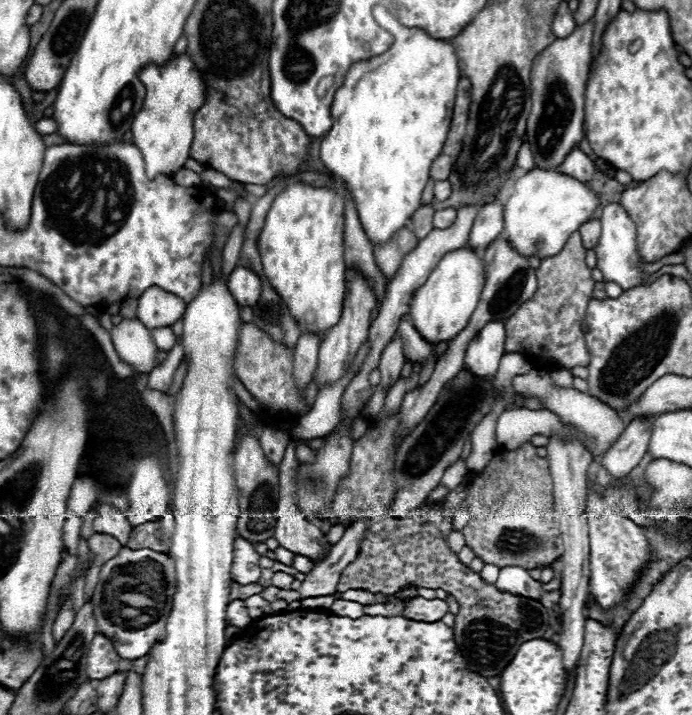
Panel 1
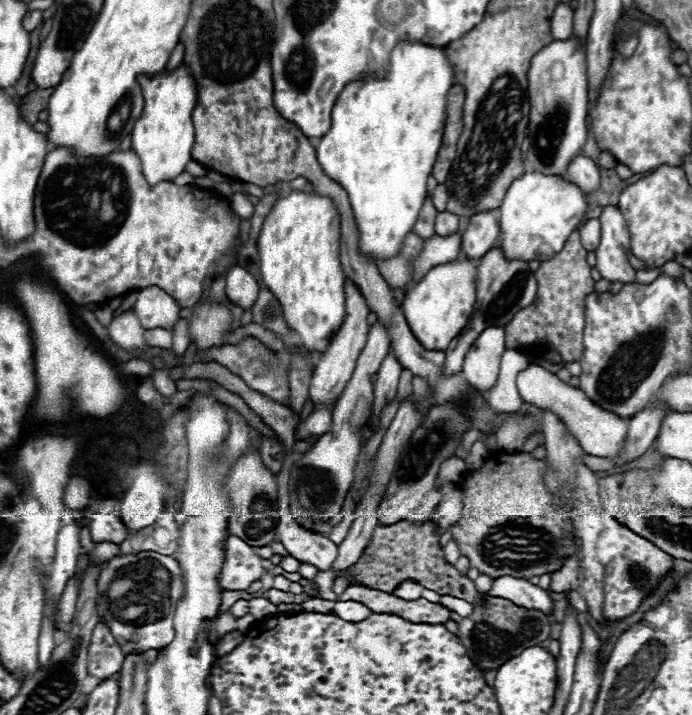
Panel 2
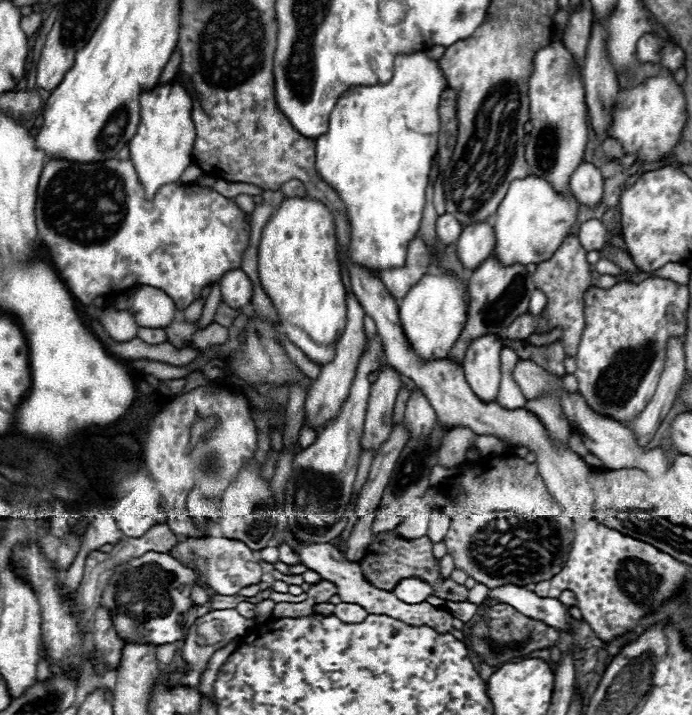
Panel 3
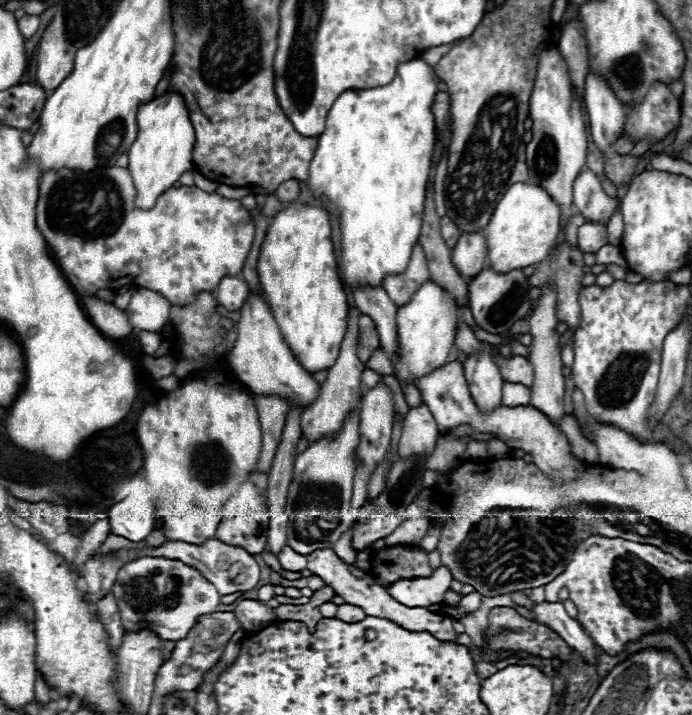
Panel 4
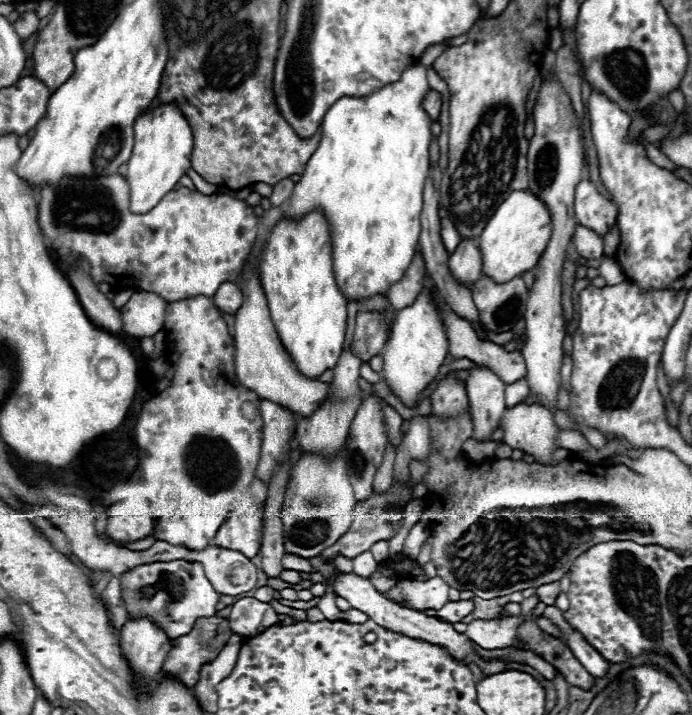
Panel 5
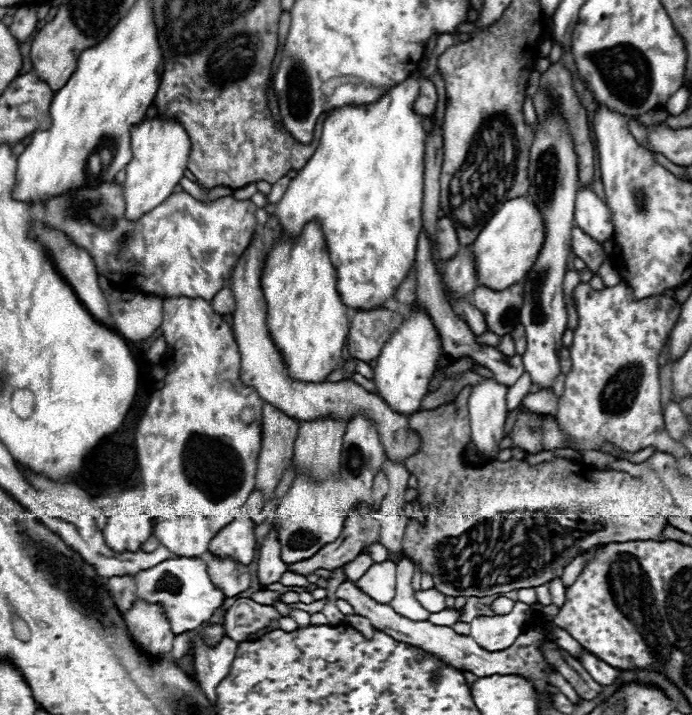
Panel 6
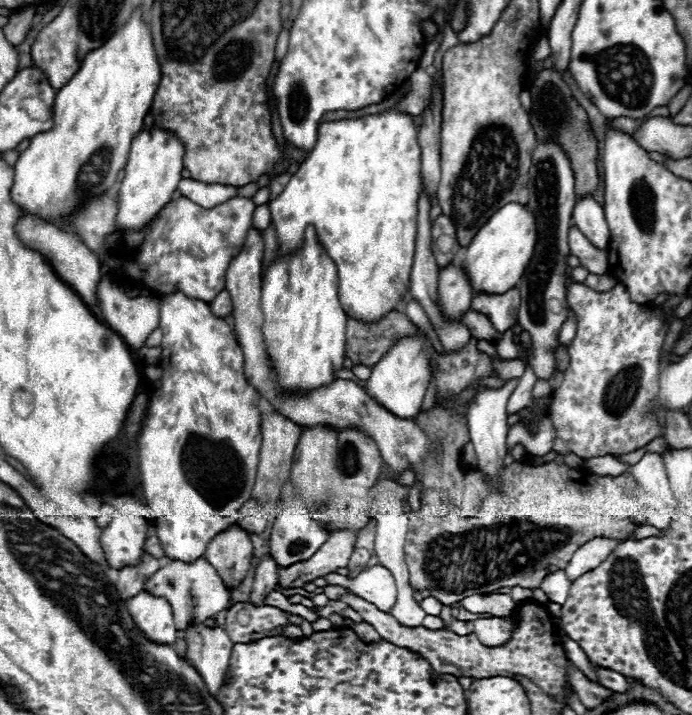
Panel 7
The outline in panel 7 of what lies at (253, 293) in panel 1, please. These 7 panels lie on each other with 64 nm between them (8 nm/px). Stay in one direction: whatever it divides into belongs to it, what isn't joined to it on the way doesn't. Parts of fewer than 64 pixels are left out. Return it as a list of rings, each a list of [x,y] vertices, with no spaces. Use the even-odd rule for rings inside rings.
[[[222,290],[210,304],[212,304],[212,312],[216,312],[216,316],[228,316],[232,312],[232,298],[226,290]]]

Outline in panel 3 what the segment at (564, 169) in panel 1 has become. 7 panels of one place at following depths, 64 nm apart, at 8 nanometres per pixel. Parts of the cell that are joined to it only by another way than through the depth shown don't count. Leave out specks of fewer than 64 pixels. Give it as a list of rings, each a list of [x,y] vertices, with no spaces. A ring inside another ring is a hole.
[[[582,160],[570,176],[570,190],[580,204],[596,206],[598,200],[602,198],[602,192],[604,192],[602,182],[604,180],[602,180],[600,170],[594,164]]]

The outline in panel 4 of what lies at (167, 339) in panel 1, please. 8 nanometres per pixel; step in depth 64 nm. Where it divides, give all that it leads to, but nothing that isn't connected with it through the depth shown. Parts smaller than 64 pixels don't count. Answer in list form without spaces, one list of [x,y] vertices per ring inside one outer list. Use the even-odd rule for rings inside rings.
[[[142,330],[142,332],[138,332],[136,336],[138,336],[138,340],[142,342],[142,348],[144,348],[144,352],[146,352],[148,356],[152,356],[154,350],[156,350],[156,348],[160,346],[160,342],[162,342],[162,334],[160,334],[160,332]]]

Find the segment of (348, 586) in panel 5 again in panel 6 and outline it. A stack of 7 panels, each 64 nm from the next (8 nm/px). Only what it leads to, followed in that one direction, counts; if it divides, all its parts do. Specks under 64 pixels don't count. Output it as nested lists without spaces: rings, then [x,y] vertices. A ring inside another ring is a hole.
[[[348,578],[338,586],[336,596],[342,598],[342,600],[346,600],[348,604],[352,604],[354,612],[360,614],[360,616],[366,616],[372,622],[374,628],[380,628],[382,632],[388,632],[388,636],[392,636],[394,640],[404,640],[408,644],[416,644],[418,648],[424,648],[426,652],[436,652],[446,664],[450,664],[450,666],[454,666],[458,670],[464,670],[464,672],[470,670],[470,672],[474,672],[480,678],[486,678],[486,676],[492,676],[492,674],[520,674],[520,676],[532,680],[532,684],[534,684],[534,688],[536,688],[538,694],[548,686],[544,670],[550,668],[550,666],[544,662],[542,652],[538,650],[540,640],[546,638],[542,622],[530,624],[526,628],[526,632],[522,632],[510,648],[500,650],[500,652],[486,652],[470,636],[460,636],[450,626],[436,626],[436,624],[432,624],[428,620],[410,620],[410,618],[398,614],[390,604],[376,602],[374,598],[370,598],[366,592],[362,592]]]

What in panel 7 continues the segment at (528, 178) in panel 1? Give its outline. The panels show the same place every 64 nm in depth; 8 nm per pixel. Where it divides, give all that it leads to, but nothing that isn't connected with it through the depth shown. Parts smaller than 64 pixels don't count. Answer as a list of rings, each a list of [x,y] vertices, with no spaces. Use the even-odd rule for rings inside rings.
[[[510,202],[500,208],[488,220],[488,224],[480,228],[480,232],[474,236],[464,252],[464,264],[468,264],[468,272],[472,272],[474,292],[506,292],[508,288],[514,288],[534,256],[536,240],[536,218],[528,206]]]

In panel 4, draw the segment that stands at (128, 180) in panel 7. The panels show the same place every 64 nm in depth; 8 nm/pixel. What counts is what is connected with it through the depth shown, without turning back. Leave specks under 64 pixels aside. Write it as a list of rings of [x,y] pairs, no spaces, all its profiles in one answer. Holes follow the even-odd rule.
[[[164,92],[144,104],[138,110],[138,136],[128,150],[128,168],[132,172],[132,180],[136,184],[138,208],[152,208],[160,196],[160,192],[168,190],[178,182],[178,178],[194,168],[192,162],[194,148],[194,126],[190,122],[190,114],[184,98],[178,92]]]

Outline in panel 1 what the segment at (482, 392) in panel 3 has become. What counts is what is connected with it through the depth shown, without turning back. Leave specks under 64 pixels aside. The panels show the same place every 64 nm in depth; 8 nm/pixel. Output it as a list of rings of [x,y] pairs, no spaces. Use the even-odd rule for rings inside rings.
[[[490,320],[482,330],[470,340],[466,348],[466,364],[476,372],[476,376],[494,376],[500,364],[500,358],[504,356],[504,342],[506,332],[504,324],[500,320]]]

